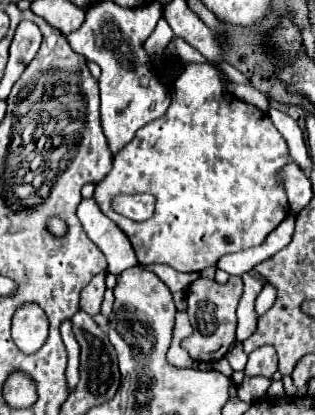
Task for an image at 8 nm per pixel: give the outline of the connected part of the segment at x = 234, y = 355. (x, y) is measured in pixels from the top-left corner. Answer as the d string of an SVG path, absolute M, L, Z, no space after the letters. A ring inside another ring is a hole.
M233 342L225 358L229 360L229 364L231 364L235 370L243 370L243 368L245 368L245 362L247 362L247 354L243 352L241 342Z

